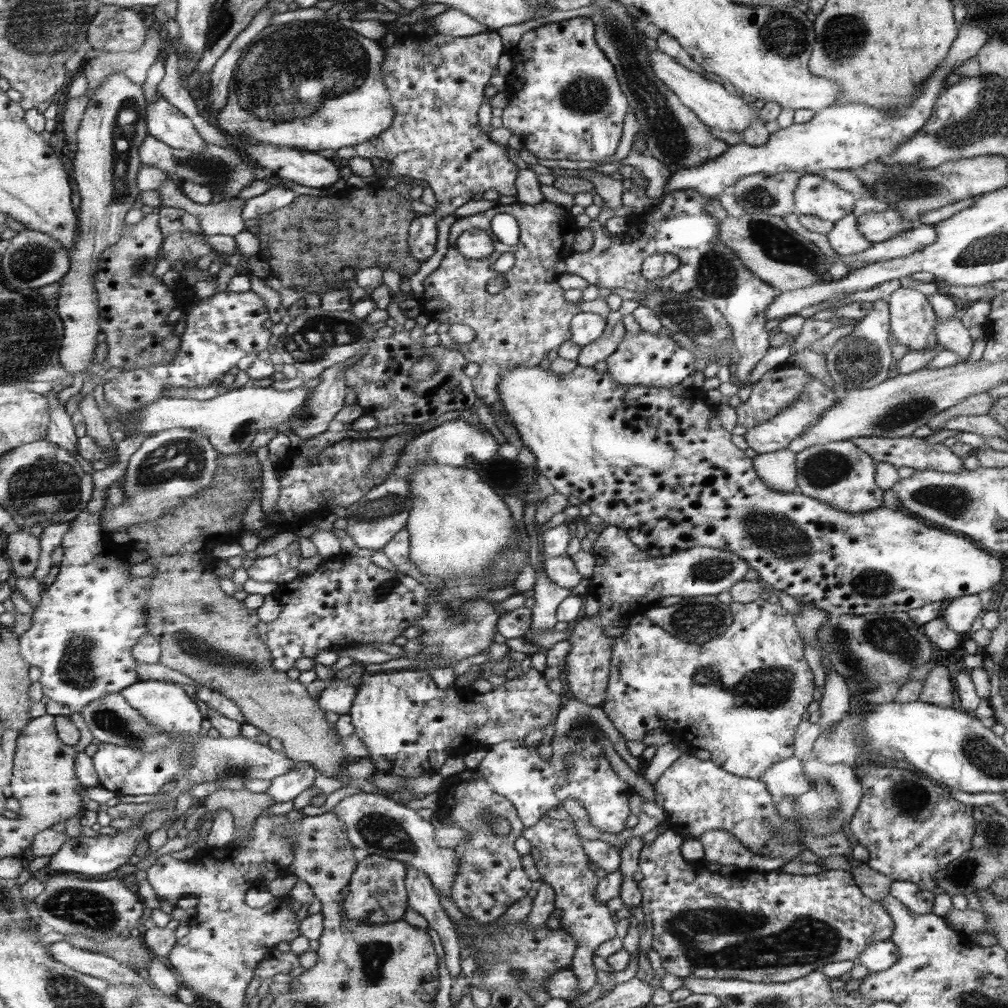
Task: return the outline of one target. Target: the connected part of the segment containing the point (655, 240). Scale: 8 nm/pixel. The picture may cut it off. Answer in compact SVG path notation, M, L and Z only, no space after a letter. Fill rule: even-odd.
M692 189L679 191L668 194L664 200L649 203L654 209L652 214L636 216L634 226L629 226L623 234L609 235L602 231L600 222L592 220L587 225L593 234L592 248L583 253L573 251L557 262L556 274L580 276L598 288L625 288L640 292L658 287L664 292L673 290L711 302L733 328L733 346L740 354L740 361L731 364L732 379L742 387L757 362L771 347L768 343L771 336L766 330L767 309L782 292L754 276L734 250L721 242L718 220L704 210L704 205L713 198L700 196ZM665 252L678 255L682 266L666 278L644 278L641 271L644 262L649 257Z

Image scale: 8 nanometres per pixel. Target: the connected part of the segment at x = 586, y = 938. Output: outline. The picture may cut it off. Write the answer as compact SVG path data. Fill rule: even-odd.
M547 815L530 828L525 828L521 836L531 843L531 856L539 870L541 880L551 884L555 893L555 905L562 910L560 926L570 931L578 942L573 962L569 969L577 976L578 988L590 990L597 983L597 970L594 967L594 950L606 940L616 937L616 923L610 910L604 903L596 901L596 886L600 873L590 869L589 856L581 843L581 836L576 832L571 818L557 820Z

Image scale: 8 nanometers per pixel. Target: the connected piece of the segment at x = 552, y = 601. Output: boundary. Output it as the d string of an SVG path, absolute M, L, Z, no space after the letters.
M544 564L543 569L538 569L535 572L535 584L531 595L534 597L534 607L532 610L533 625L530 626L530 632L532 634L542 634L542 632L554 631L556 624L558 623L558 618L556 616L558 612L559 604L568 596L572 595L572 589L566 589L559 587L552 579L545 573Z

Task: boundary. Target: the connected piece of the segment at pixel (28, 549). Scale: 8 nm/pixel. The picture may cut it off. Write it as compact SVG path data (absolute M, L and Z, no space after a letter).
M20 528L7 536L6 554L12 560L15 577L30 576L35 571L40 553L40 539L30 533L28 528Z

